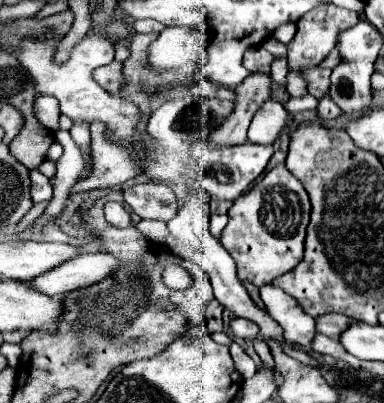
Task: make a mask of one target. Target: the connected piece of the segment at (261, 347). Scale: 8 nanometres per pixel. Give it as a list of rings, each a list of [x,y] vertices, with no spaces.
[[[256,338],[256,340],[254,340],[254,350],[256,350],[256,354],[262,358],[262,362],[266,362],[266,364],[270,364],[270,366],[274,368],[274,360],[272,360],[272,356],[270,356],[270,348],[268,348],[268,344],[266,344],[264,340]]]

